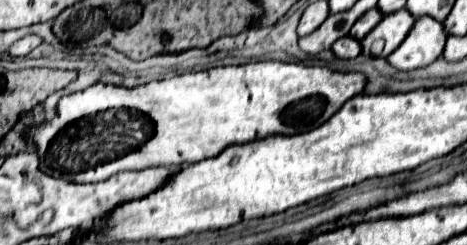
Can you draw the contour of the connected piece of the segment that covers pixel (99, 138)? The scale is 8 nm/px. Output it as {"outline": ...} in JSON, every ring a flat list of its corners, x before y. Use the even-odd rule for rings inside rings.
{"outline":[[281,61,211,67,205,71,183,73,137,87,95,83,83,91,65,95,57,105,55,117,51,121,29,127,27,139,35,145,41,169,47,169,47,175,55,179,71,179,75,183,97,183,121,171,195,163,199,159,219,155,219,151,231,143,249,143,269,135,295,135,311,131,337,113,347,99,359,95,363,87,363,73,339,73,331,71,329,67,305,67],[147,121,151,123,149,139]]}

